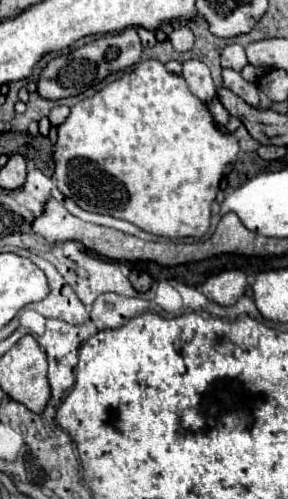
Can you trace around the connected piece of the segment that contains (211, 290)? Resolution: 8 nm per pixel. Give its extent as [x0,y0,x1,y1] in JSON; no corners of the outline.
[202,270,248,306]

